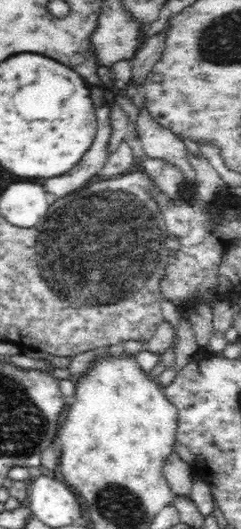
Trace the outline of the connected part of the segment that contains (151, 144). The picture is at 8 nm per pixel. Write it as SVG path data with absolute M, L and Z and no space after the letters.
M145 106L142 107L142 110L140 110L140 116L138 116L137 136L140 139L146 156L150 158L162 158L168 163L176 165L182 171L185 185L194 184L196 180L196 173L188 161L186 146L170 129L167 129L156 122L155 119L148 113Z

